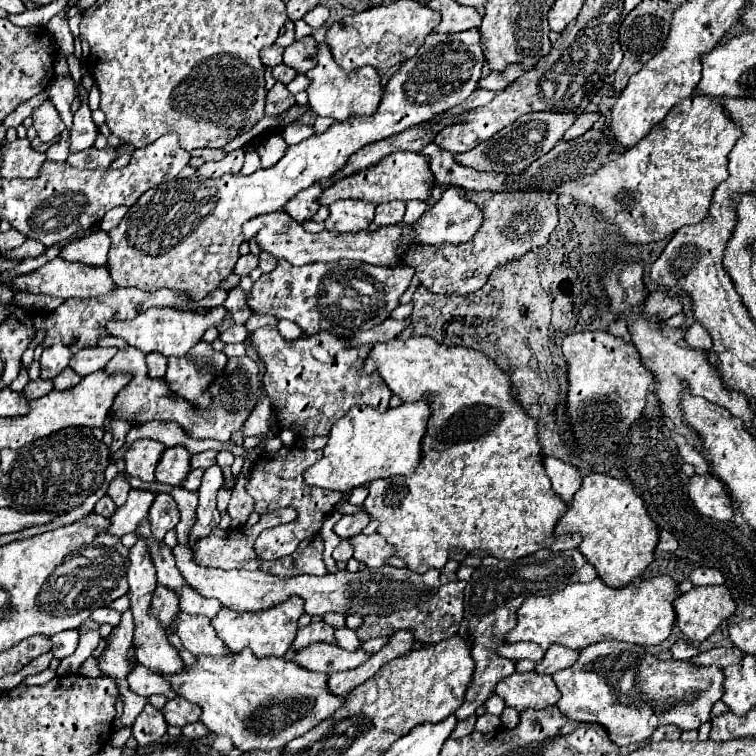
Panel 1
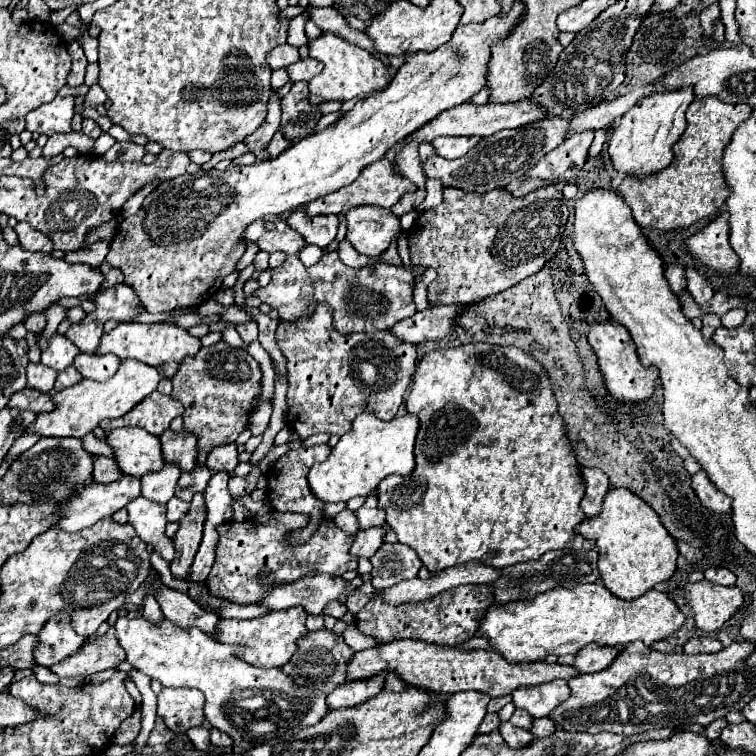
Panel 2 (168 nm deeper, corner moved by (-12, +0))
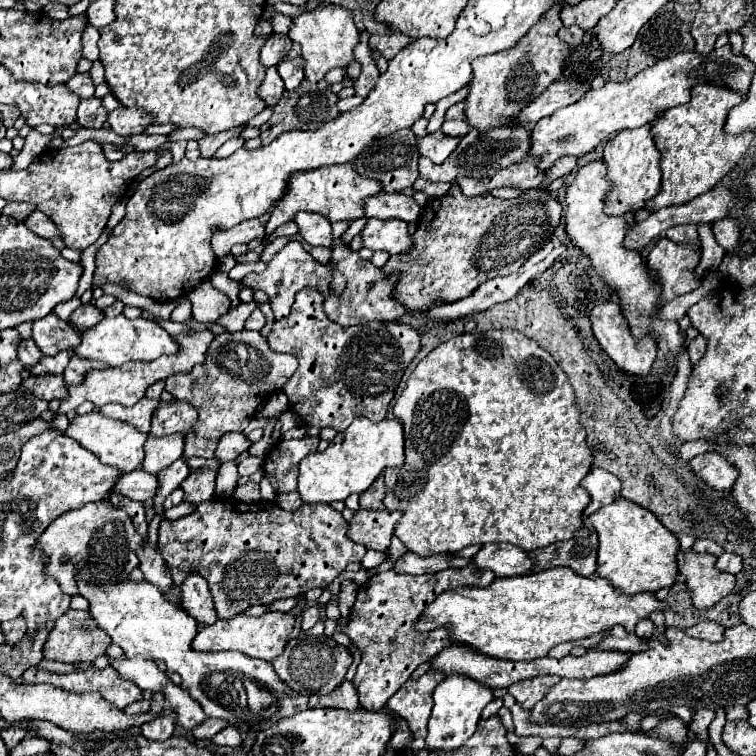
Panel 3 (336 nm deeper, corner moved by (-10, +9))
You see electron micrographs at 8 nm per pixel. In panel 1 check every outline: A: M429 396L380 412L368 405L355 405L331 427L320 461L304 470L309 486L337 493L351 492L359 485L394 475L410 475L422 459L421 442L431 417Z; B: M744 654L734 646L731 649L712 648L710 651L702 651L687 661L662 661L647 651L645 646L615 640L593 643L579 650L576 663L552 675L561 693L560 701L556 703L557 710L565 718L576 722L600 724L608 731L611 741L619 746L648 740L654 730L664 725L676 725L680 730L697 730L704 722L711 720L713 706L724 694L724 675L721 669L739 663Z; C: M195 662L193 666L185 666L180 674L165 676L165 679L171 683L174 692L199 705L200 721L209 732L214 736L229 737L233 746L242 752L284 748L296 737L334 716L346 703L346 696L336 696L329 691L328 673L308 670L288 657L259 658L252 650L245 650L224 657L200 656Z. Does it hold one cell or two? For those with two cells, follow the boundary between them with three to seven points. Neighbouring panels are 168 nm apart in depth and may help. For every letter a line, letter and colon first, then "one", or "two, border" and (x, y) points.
A: one
B: two, border (688, 662), (698, 666), (714, 665), (720, 669)
C: one

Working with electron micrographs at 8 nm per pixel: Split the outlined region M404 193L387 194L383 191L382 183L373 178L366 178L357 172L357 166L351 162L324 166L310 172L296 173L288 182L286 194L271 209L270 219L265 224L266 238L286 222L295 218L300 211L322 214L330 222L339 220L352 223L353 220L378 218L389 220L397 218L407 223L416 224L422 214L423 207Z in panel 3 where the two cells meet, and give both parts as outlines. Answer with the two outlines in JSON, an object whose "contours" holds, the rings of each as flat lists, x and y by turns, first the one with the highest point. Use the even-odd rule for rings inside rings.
{"contours":[[[353,161,296,173,290,177,286,194,271,209,270,219,265,224,266,238,270,237,279,226,293,220,295,214,300,211,322,214,322,217,326,217,331,223,339,220,348,220,352,223,353,220,365,219,366,200,382,192,382,183,358,173]],[[386,191,366,200,366,218,389,220,397,218,407,223,416,224,423,207,404,193,387,194]]]}

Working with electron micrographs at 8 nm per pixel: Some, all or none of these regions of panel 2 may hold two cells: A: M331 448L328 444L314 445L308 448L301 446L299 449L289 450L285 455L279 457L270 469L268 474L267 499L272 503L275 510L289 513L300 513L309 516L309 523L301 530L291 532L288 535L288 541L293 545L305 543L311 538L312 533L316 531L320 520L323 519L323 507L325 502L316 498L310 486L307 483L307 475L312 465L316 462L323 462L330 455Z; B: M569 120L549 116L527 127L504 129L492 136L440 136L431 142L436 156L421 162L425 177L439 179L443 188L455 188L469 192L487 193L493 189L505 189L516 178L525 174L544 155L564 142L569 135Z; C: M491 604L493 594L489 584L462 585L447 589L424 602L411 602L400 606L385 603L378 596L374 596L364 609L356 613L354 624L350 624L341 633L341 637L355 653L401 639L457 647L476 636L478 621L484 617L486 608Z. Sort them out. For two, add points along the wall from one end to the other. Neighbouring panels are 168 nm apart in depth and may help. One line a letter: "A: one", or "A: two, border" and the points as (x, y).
A: one
B: two, border (481, 138), (470, 150), (457, 158), (451, 159), (436, 155)
C: two, border (354, 623), (362, 632), (371, 636), (378, 644)

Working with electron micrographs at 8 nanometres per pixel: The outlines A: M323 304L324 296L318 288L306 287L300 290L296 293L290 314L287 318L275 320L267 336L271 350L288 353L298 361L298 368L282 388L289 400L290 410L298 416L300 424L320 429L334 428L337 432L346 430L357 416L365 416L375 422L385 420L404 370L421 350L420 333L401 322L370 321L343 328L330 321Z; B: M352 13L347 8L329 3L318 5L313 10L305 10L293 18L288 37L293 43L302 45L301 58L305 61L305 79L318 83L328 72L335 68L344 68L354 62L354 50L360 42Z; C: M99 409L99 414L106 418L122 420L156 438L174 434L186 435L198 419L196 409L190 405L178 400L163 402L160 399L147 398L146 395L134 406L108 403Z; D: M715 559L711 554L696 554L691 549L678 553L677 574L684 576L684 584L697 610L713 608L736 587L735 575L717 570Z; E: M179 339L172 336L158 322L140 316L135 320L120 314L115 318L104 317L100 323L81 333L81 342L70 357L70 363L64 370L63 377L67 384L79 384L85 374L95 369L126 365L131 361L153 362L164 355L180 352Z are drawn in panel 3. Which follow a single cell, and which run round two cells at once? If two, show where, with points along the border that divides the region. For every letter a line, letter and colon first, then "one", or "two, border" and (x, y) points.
A: one
B: one
C: two, border (161, 401), (151, 416), (149, 432)
D: one
E: two, border (74, 353), (88, 359), (98, 359), (107, 366)

